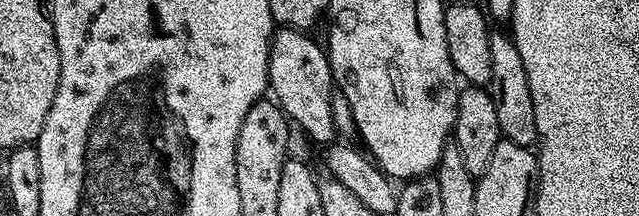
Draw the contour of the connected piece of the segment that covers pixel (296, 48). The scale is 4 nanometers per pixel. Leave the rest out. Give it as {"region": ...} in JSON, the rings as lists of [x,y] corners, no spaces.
{"region":[[[285,28],[275,33],[270,40],[268,86],[272,91],[273,101],[282,107],[287,118],[297,129],[299,126],[314,142],[329,144],[336,138],[332,120],[332,94],[336,90],[334,75],[330,73],[327,51],[322,51],[310,37],[309,33]]]}

